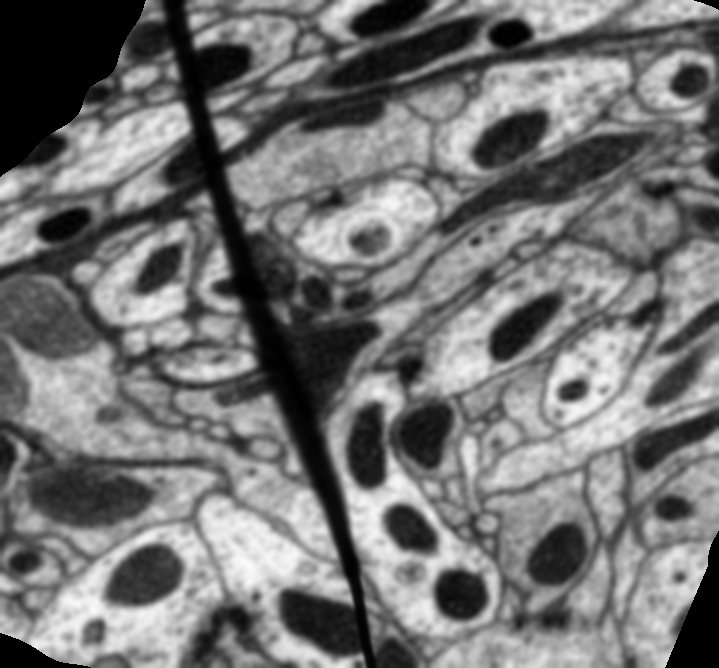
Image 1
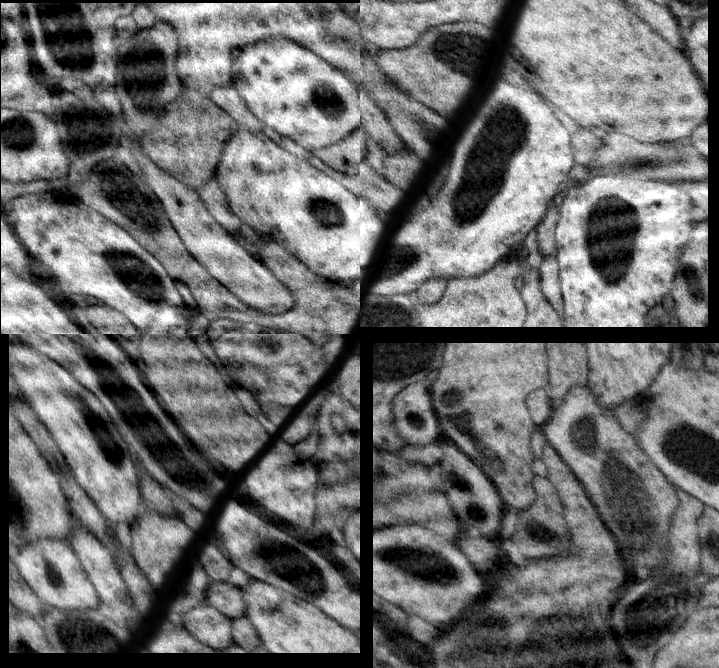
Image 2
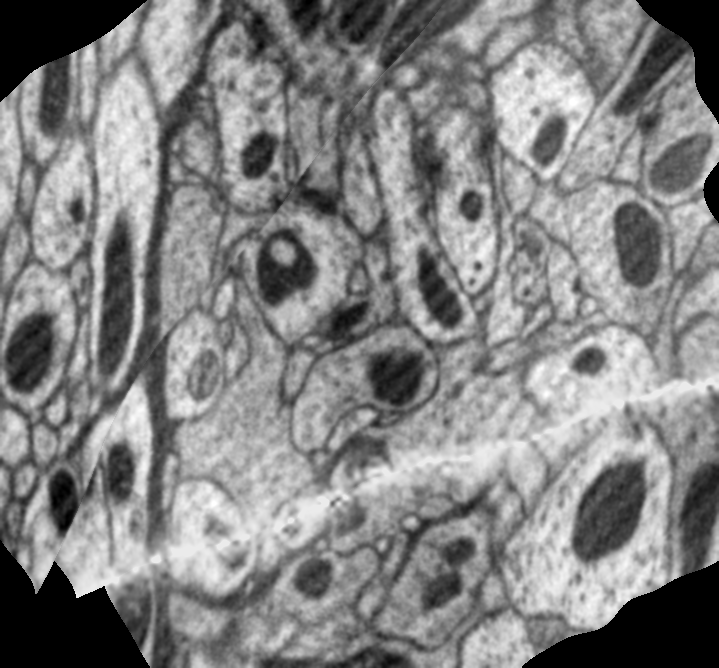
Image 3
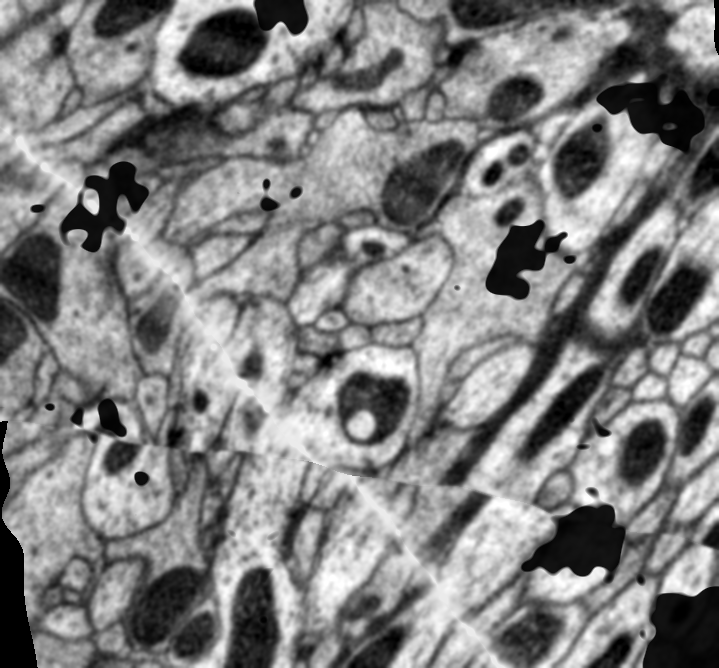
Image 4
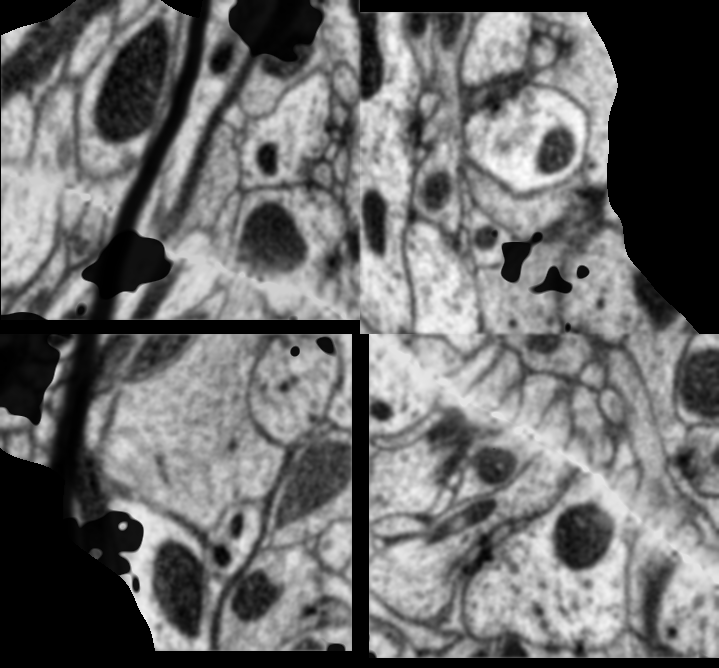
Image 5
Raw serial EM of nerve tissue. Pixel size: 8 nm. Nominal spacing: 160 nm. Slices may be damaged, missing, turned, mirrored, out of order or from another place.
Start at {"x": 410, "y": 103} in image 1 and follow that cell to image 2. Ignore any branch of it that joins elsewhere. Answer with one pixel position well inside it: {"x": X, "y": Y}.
{"x": 114, "y": 329}

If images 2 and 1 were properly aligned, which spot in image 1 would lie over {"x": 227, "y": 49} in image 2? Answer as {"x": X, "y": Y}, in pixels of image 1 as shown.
{"x": 670, "y": 315}

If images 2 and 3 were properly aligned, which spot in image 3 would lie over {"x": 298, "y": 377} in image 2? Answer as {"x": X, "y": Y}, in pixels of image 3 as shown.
{"x": 294, "y": 287}

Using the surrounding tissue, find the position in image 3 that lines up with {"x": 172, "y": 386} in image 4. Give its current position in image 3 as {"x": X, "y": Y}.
{"x": 504, "y": 210}

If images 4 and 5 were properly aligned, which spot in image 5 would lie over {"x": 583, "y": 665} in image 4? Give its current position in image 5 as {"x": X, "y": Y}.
{"x": 72, "y": 74}

